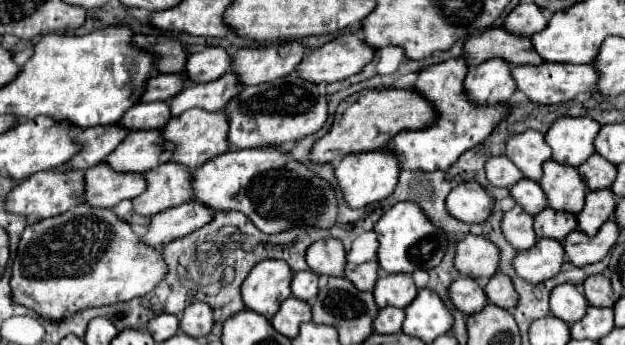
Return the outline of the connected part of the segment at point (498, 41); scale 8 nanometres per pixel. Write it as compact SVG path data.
M502 27L486 29L480 35L464 41L464 59L468 65L484 63L492 57L504 59L510 65L540 65L542 59L534 53L530 37L514 37Z

